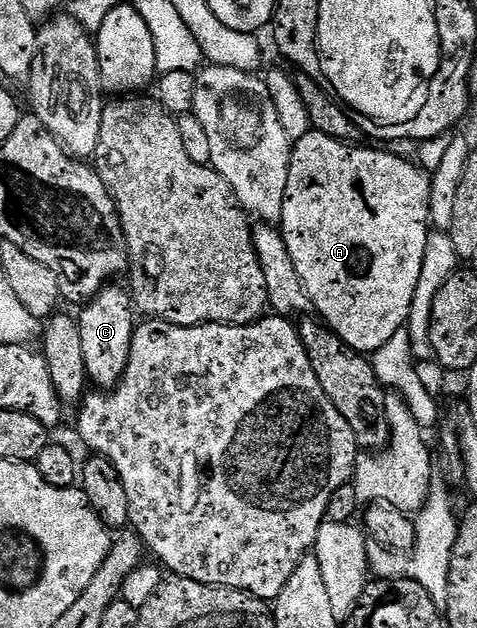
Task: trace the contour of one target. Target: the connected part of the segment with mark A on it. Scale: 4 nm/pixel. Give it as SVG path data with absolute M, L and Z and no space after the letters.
M317 131L306 132L300 140L294 141L291 149L291 165L289 166L288 186L284 192L283 217L281 219L281 235L285 238L285 246L289 246L289 258L293 258L293 266L297 266L297 274L301 274L303 290L311 300L312 309L321 317L331 331L336 332L345 343L354 350L364 354L373 354L397 330L404 327L413 305L414 294L417 289L418 278L421 275L421 266L425 257L426 238L429 233L429 198L431 197L431 178L418 163L410 164L391 152L382 152L382 147L355 148L354 143L334 140Z

